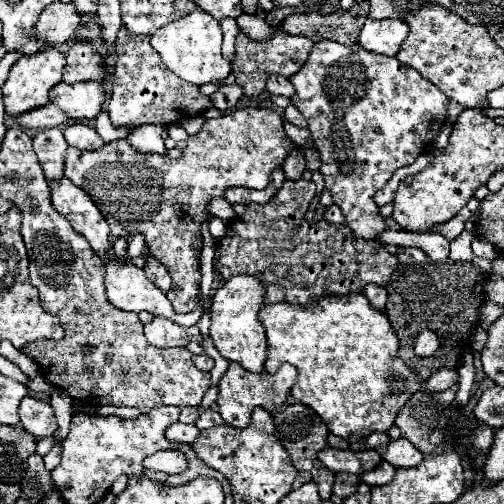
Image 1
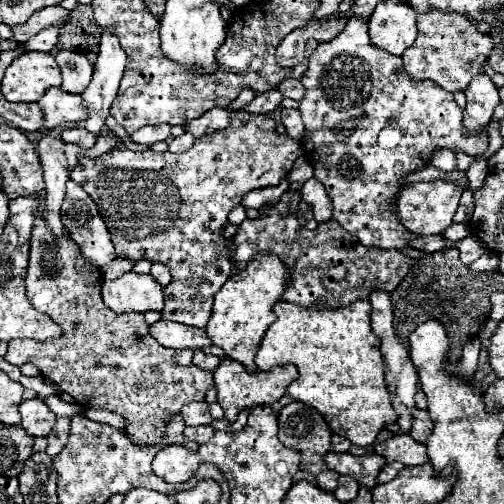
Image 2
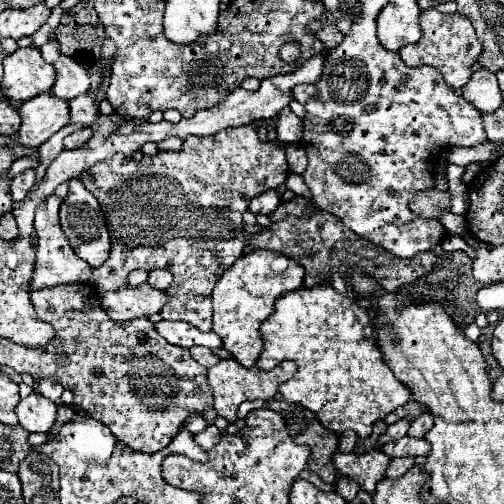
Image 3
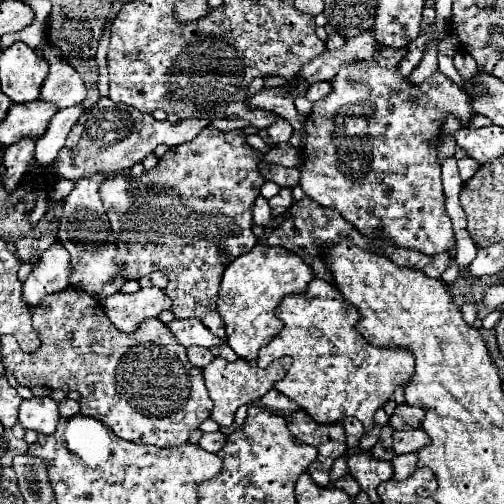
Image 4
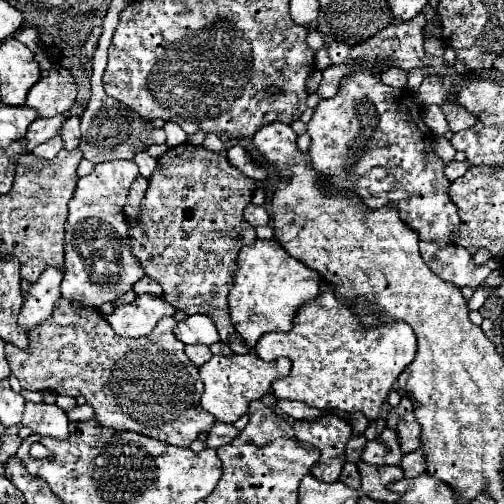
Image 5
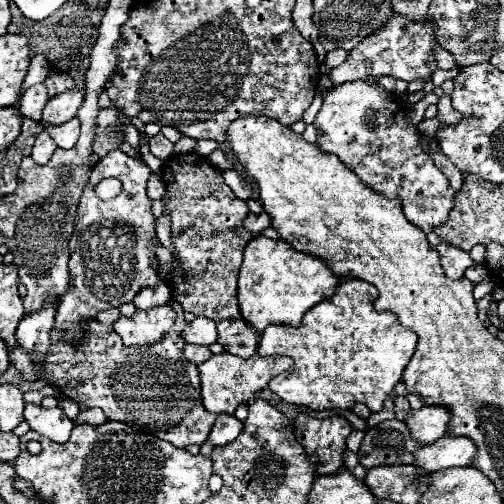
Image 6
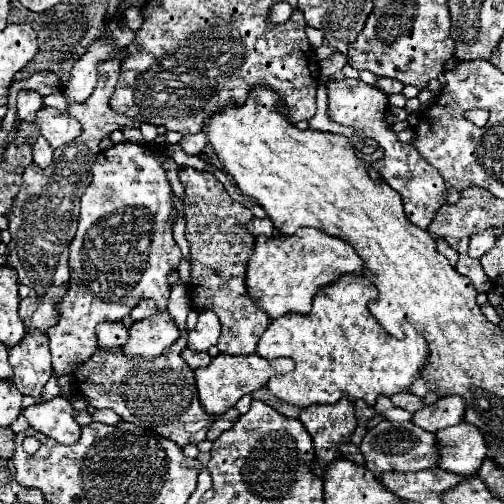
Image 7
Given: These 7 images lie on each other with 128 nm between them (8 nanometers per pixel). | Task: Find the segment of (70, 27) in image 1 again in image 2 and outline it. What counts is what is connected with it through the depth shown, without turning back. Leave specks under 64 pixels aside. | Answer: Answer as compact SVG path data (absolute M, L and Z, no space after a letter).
M48 6L48 8L40 8L36 10L28 22L18 24L16 28L12 28L12 34L18 42L26 42L28 38L36 36L42 28L50 26L50 24L58 24L62 20L68 18L68 10L64 10L62 6Z

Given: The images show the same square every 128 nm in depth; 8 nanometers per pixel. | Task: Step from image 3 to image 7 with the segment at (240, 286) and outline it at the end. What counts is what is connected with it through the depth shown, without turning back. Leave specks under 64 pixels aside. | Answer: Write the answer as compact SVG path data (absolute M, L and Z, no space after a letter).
M302 228L292 236L258 236L248 260L246 282L256 304L270 318L278 318L288 312L308 314L316 290L334 282L340 274L362 274L362 260L356 256L356 250L336 236L328 236L316 228Z

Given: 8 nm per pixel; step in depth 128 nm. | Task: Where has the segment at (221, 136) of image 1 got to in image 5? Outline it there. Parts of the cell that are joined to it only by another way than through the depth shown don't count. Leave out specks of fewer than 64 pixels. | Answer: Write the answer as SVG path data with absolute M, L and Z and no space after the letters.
M180 144L176 148L166 150L158 158L158 168L152 174L152 182L146 190L146 196L140 204L142 226L130 224L132 252L140 258L146 276L154 278L164 288L164 300L170 302L176 310L186 314L206 314L212 318L220 332L220 340L230 346L234 354L248 354L252 348L244 344L240 334L236 332L230 312L228 312L228 292L236 274L236 258L242 246L248 246L256 240L256 232L250 224L246 224L242 212L252 200L254 180L246 178L242 172L232 168L226 160L226 152L214 154L204 146Z

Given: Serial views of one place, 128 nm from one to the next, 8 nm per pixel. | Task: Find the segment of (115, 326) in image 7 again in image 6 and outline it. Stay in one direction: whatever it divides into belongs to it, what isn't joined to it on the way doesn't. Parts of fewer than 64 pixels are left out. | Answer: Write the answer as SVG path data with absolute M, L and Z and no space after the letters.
M118 308L104 310L104 312L100 312L100 314L96 316L96 320L102 322L102 324L106 324L106 328L110 328L110 330L112 330L112 322L116 322L118 318L120 318L120 310L118 310Z

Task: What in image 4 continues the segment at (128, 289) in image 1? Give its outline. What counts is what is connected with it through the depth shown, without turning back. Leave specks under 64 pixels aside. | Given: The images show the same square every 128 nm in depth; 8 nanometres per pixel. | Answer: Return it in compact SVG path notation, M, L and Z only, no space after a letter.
M140 288L134 294L112 294L104 302L104 312L110 318L110 322L120 330L120 332L136 332L140 324L144 324L148 318L158 318L162 310L170 310L170 300L160 288Z

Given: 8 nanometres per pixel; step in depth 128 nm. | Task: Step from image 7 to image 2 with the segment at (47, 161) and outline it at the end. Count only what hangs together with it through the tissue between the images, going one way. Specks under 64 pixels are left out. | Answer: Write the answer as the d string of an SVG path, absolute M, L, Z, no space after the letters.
M104 32L98 60L94 64L92 82L80 94L84 110L88 112L88 118L84 120L84 128L96 136L100 134L104 120L108 116L110 104L116 98L124 66L126 66L126 54L118 44L118 38L110 32Z

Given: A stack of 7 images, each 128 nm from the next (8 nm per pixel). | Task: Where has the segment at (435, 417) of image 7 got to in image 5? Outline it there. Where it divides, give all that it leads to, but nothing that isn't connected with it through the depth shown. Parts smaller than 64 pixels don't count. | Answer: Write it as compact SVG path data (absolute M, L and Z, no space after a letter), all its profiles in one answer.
M408 412L400 418L400 422L396 426L396 432L400 436L402 452L414 452L414 450L422 448L422 442L420 442L422 432L420 432L420 424L414 418L414 412Z

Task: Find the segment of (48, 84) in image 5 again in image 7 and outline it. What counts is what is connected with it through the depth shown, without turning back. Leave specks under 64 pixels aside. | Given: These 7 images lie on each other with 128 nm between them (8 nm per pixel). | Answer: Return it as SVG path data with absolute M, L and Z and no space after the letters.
M20 90L18 92L18 120L34 122L36 112L42 108L42 96L34 90Z

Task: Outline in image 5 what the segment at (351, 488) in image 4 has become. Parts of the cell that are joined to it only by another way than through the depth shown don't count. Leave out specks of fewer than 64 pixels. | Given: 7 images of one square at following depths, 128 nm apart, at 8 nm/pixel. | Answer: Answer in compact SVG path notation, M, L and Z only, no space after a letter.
M346 462L344 468L342 468L342 474L340 474L340 480L344 484L348 484L350 488L358 490L360 488L360 472L358 472L358 466L354 462Z

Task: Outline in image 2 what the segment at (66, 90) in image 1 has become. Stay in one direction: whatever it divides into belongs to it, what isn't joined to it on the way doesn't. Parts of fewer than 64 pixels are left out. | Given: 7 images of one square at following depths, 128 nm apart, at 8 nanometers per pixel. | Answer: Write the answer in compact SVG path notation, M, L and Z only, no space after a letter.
M48 88L38 104L44 114L44 126L38 130L38 134L44 134L56 126L72 126L86 118L82 98L78 94L62 92L60 88Z

